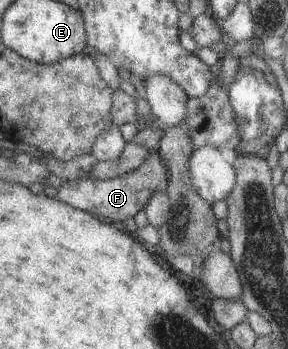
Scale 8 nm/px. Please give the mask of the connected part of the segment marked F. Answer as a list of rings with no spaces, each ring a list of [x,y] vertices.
[[[150,151],[150,156],[140,163],[137,169],[126,173],[121,177],[107,178],[100,180],[97,178],[64,180],[57,188],[57,199],[68,203],[77,209],[94,214],[101,220],[108,222],[121,221],[133,217],[135,213],[145,208],[147,198],[153,190],[166,191],[166,169],[164,163],[158,156],[158,151]]]

